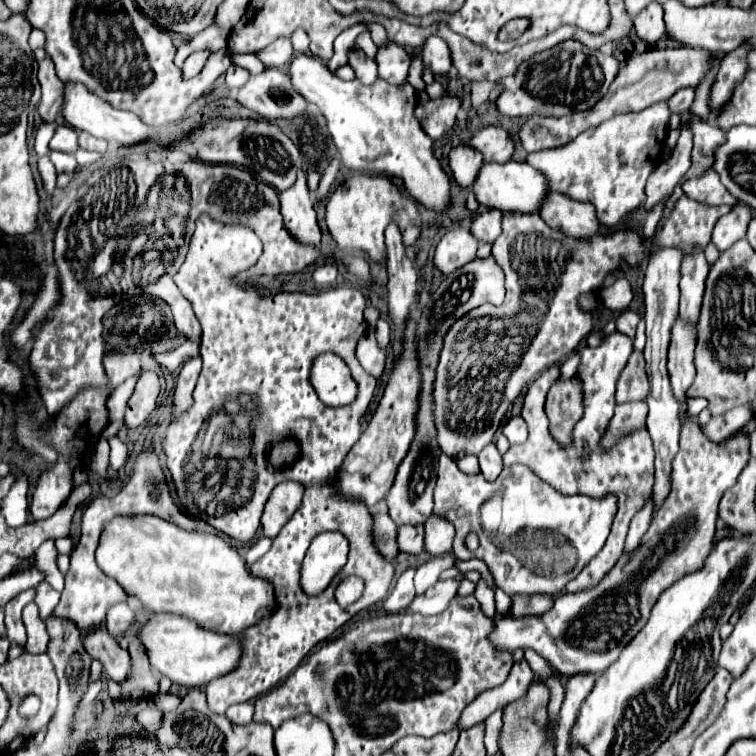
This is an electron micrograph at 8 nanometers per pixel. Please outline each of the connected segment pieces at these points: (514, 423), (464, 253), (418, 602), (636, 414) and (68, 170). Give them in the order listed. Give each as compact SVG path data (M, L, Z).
M516 415L512 417L506 425L504 425L504 435L508 437L510 445L518 445L518 443L524 443L526 437L528 437L528 427L526 427L526 421Z
M462 227L450 229L436 245L434 267L442 275L448 275L460 269L462 265L466 265L468 261L472 261L476 255L476 249L478 249L478 241L470 235L468 229L462 229Z
M462 575L456 577L456 579L446 579L446 581L434 583L422 595L416 595L412 599L412 603L400 613L410 613L410 615L414 615L414 613L420 613L420 615L438 615L438 613L442 613L448 607L450 599L456 595L460 579L462 579Z
M644 401L617 404L614 416L601 439L601 446L604 449L610 449L617 441L620 441L620 437L630 435L632 431L644 429L647 413L648 406Z
M50 151L48 155L50 155L52 163L56 165L58 173L66 173L66 175L72 175L72 173L76 171L76 167L78 167L78 163L76 163L74 155L66 155L66 153L54 153L54 151Z

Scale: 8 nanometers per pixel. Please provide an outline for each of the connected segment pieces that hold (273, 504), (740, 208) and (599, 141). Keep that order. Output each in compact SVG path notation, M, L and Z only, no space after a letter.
M286 481L286 483L280 483L274 487L274 491L264 507L264 515L262 515L264 535L268 535L268 537L278 535L282 525L286 525L286 521L292 517L292 513L295 513L300 507L302 495L304 495L302 483Z
M736 203L730 213L718 219L714 231L712 231L712 243L720 249L726 251L730 245L746 237L746 227L752 219L752 209L748 205Z
M656 103L636 113L612 117L596 129L580 133L580 137L568 145L528 153L526 163L540 169L548 177L554 191L582 203L592 203L600 223L614 227L626 213L632 213L644 203L644 185L652 169L660 163L668 133L668 119L668 105Z

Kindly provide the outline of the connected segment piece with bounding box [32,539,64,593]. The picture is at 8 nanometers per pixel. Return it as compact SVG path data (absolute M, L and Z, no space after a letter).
M46 539L32 555L32 567L40 569L46 577L46 581L62 593L64 589L64 577L60 575L58 567L56 567L56 557L58 557L58 551L56 551L56 545L54 545L54 539Z

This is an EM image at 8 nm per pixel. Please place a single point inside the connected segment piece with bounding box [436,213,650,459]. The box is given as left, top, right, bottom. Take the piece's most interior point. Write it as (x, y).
(490, 354)

